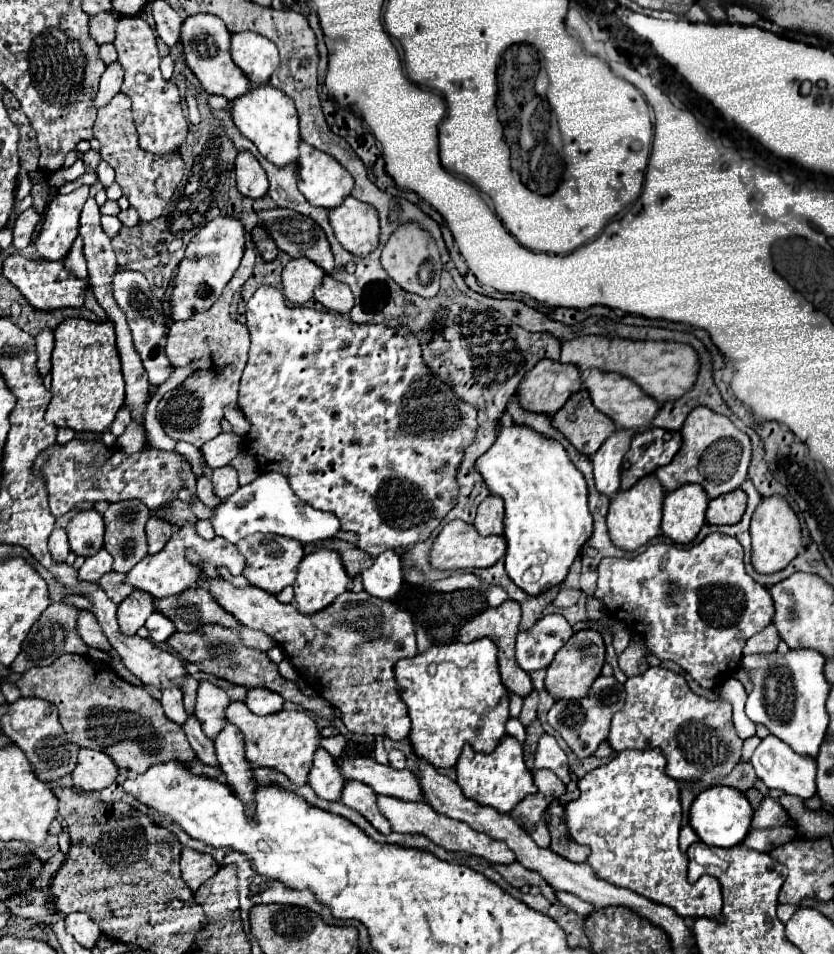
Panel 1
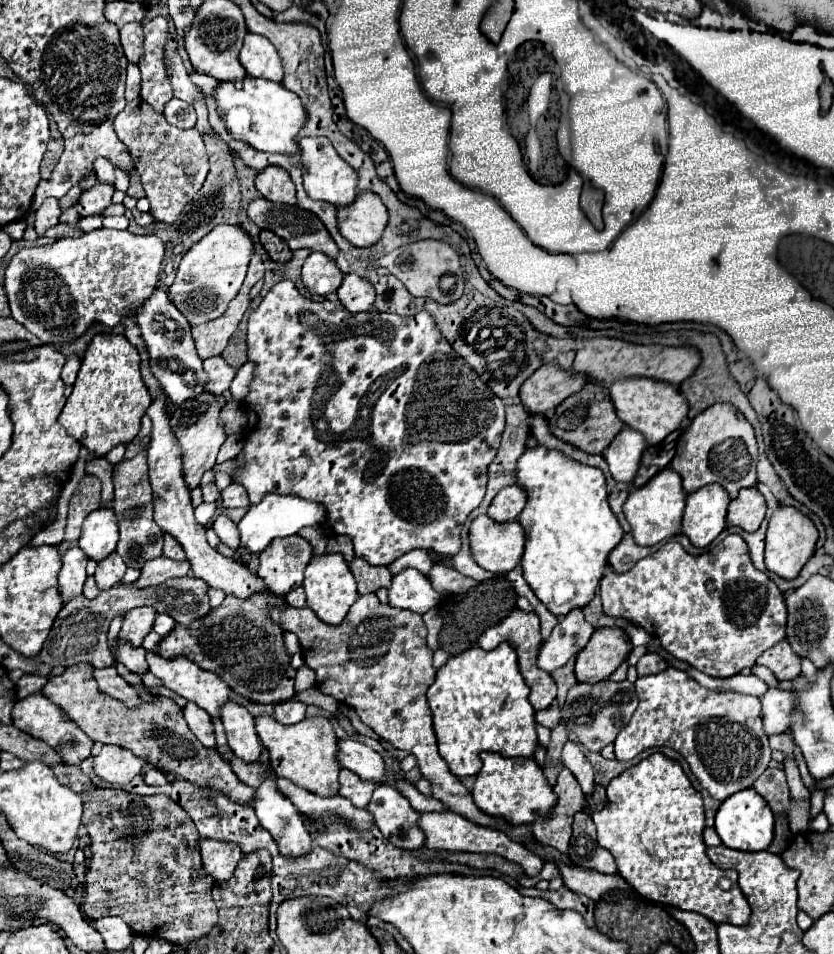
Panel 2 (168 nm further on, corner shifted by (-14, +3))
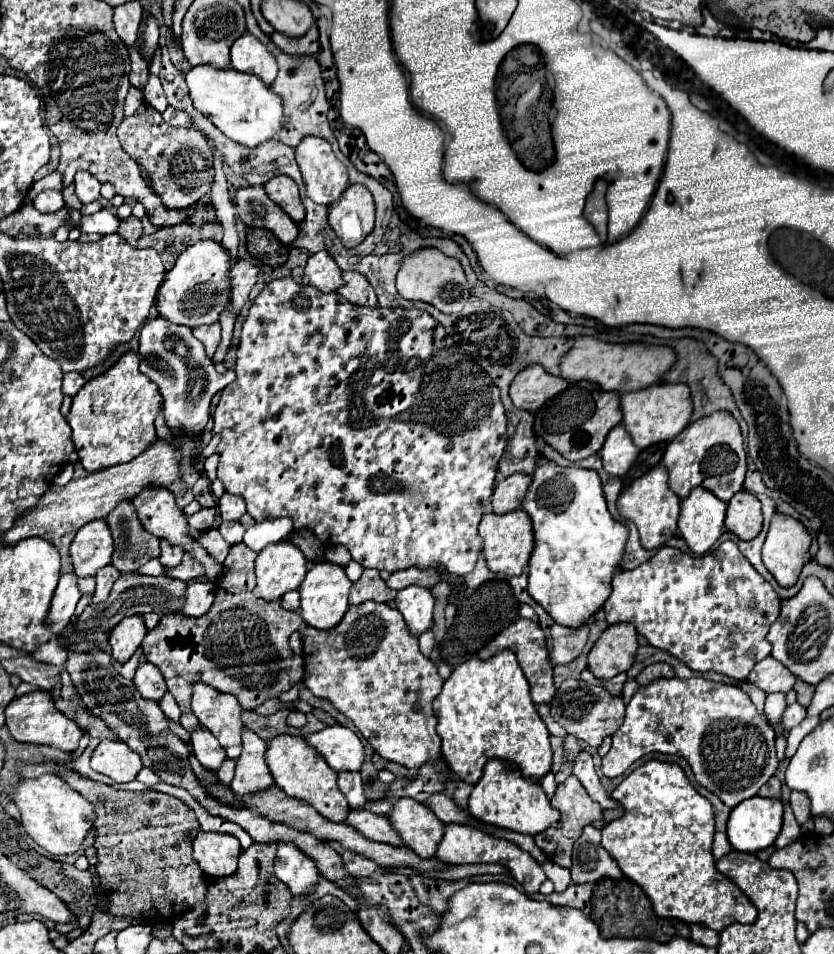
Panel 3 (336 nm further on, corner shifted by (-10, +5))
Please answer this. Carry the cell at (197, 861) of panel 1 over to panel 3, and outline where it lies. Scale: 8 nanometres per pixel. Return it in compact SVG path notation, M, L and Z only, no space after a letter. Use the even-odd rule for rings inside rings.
M199 832L193 840L193 858L213 878L231 876L237 870L241 844L235 836L221 832Z

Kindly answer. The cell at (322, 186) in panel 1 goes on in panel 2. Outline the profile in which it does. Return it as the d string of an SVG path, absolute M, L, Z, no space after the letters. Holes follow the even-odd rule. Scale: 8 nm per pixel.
M301 138L301 160L303 160L303 186L305 192L315 198L335 206L347 206L357 196L357 176L355 170L333 150L327 138Z

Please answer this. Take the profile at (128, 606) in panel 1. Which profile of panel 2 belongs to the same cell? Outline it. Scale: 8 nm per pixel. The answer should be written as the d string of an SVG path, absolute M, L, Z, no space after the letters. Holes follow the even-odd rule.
M147 606L133 608L131 612L127 612L127 616L123 616L123 626L121 626L119 638L127 640L133 646L141 646L143 638L153 628L155 616L157 616L157 612L153 608L147 608Z

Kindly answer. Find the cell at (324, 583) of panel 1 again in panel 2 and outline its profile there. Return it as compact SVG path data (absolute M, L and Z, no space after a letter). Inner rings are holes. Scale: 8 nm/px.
M343 554L315 556L305 568L303 588L305 588L305 594L307 594L307 606L325 624L341 624L345 614L349 612L351 604L359 598L359 592L355 588L355 576L351 576L351 570L349 570Z

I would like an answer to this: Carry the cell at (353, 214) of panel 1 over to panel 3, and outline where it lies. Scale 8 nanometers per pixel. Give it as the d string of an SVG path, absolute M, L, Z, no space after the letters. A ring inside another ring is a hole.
M361 184L347 186L339 202L329 206L327 220L343 246L359 246L375 226L375 204L371 192Z

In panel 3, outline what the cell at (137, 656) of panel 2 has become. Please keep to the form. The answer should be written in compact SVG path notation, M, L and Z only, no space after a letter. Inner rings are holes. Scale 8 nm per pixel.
M149 662L139 664L133 682L135 682L137 690L141 692L141 696L147 700L159 702L167 694L167 684L163 682L163 674L159 674L159 670L155 666L151 666Z

